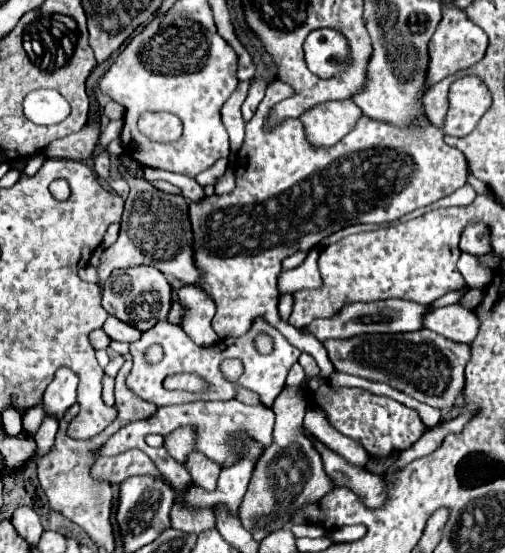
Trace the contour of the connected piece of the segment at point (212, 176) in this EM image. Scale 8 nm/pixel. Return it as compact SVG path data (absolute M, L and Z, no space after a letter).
M222 158L222 160L218 160L214 166L210 166L210 168L206 168L202 174L198 174L196 176L196 182L200 184L200 186L206 186L206 184L214 184L222 174L224 174L224 170L226 170L226 164L228 164L228 160L226 158Z

